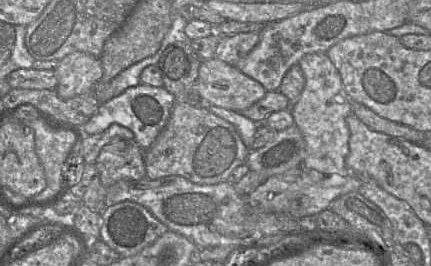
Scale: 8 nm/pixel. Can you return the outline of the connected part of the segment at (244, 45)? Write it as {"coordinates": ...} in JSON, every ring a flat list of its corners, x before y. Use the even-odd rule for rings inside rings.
{"coordinates":[[259,33,221,35,215,57,231,66,245,58,259,43]]}

